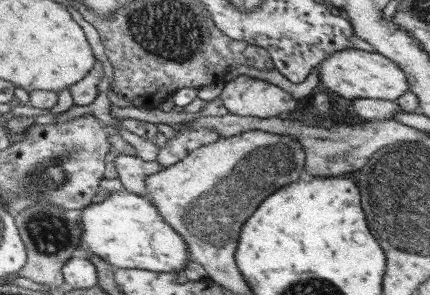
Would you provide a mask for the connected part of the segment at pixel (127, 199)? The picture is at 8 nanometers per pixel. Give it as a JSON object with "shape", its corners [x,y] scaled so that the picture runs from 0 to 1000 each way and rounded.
{"shape":[[[281,641],[249,664],[235,688],[195,708],[198,790],[186,834],[214,864],[230,864],[267,908],[412,925],[428,919],[447,881],[428,800],[372,725],[365,698],[342,664]]]}

